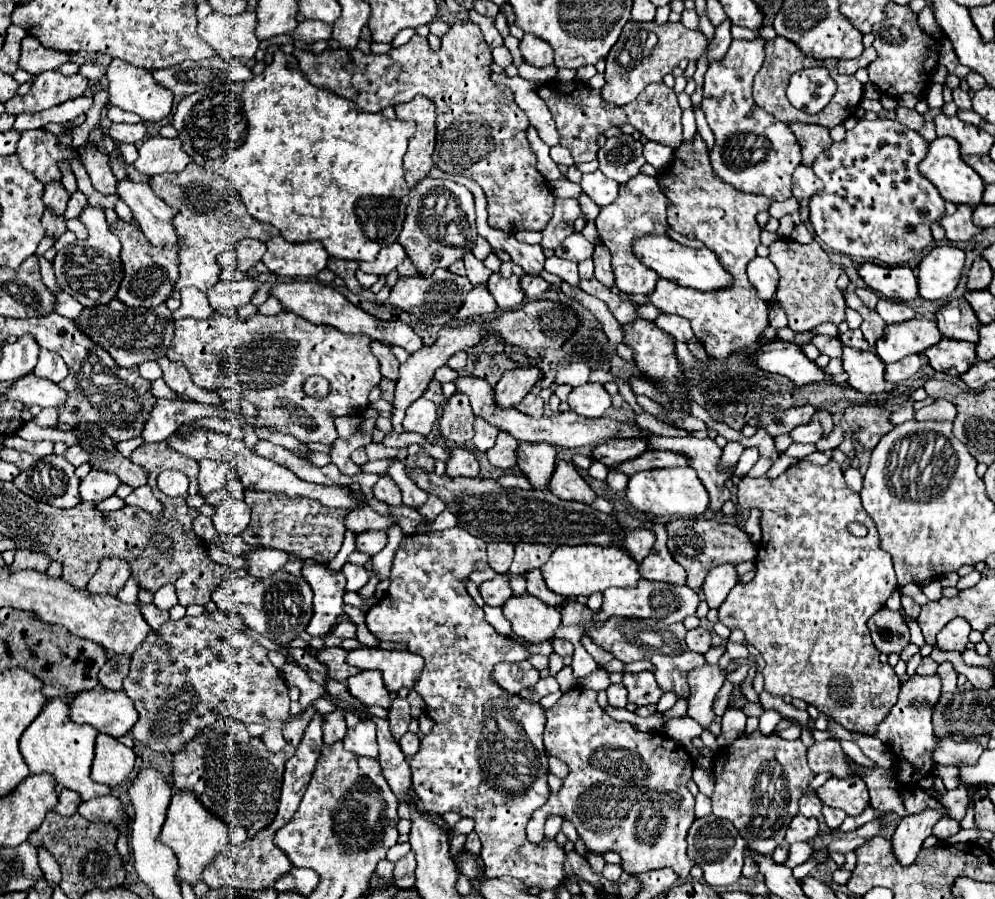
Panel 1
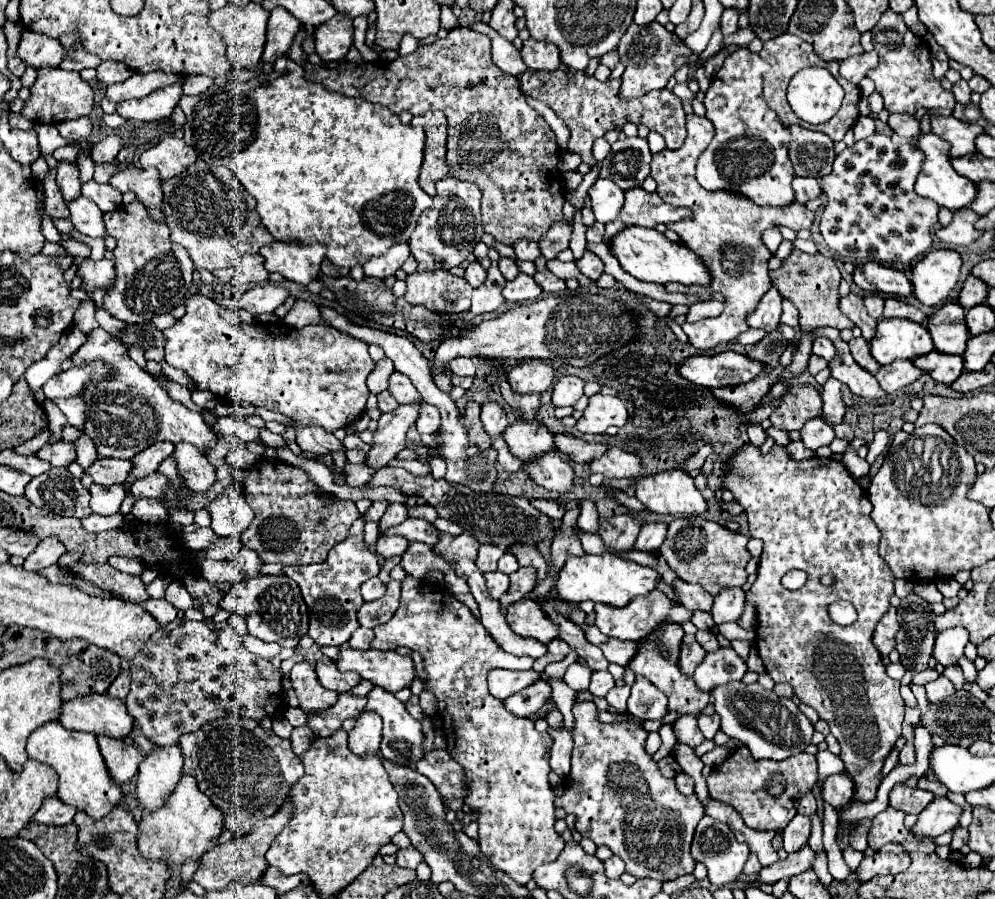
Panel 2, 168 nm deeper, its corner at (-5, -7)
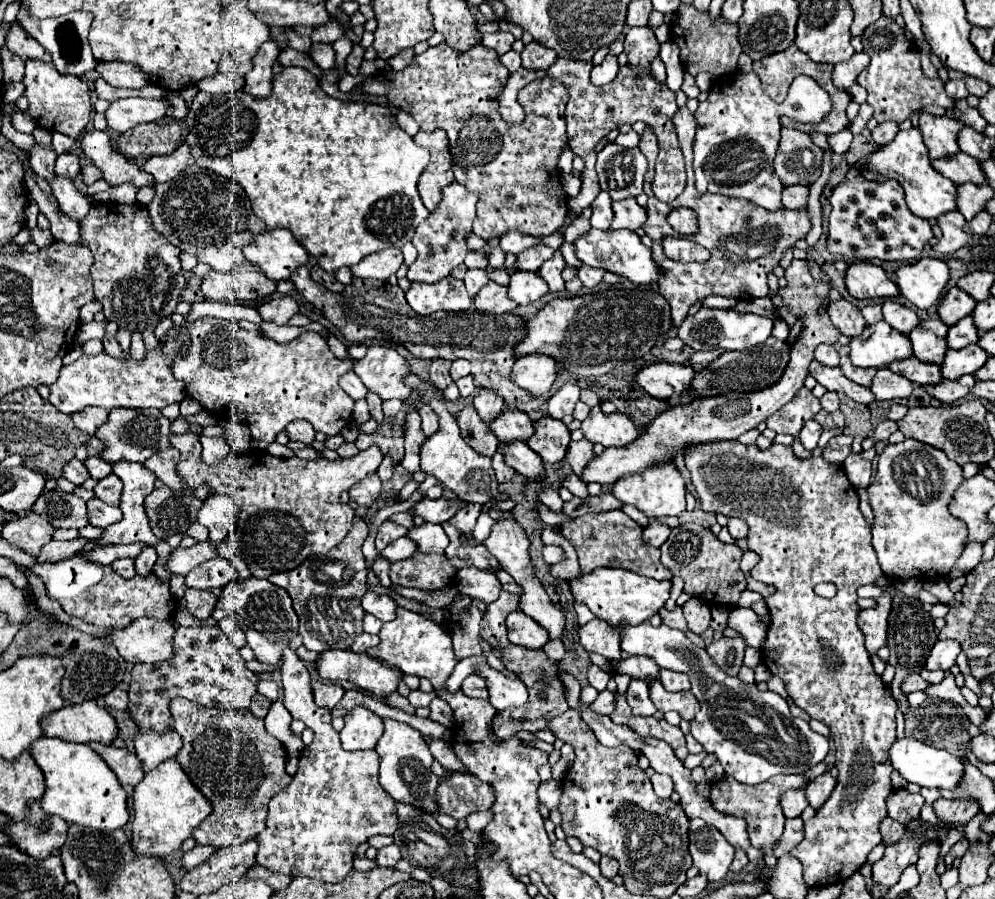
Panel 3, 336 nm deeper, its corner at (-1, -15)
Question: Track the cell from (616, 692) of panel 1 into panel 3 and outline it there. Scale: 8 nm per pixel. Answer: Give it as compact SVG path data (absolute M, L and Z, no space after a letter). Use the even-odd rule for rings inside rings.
M603 690L603 692L599 692L597 700L593 702L593 710L597 714L611 714L613 708L615 708L615 704L617 704L615 702L615 694L609 692L609 690Z

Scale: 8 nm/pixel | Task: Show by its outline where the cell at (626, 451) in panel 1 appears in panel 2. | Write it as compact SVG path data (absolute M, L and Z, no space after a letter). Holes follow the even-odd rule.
M555 434L555 450L567 454L573 462L585 462L585 464L589 460L595 460L597 456L603 456L603 444L587 442L571 434Z

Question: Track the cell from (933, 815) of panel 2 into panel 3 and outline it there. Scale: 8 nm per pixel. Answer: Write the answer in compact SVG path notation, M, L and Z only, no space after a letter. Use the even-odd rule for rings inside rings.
M939 798L937 802L933 802L933 810L935 810L937 818L945 826L961 828L961 826L965 826L979 812L979 804L971 802L971 800L947 800L947 798Z

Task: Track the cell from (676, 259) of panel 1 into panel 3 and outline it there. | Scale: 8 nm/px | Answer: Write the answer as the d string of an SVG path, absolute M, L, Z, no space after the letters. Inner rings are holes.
M591 228L587 236L579 238L575 242L577 248L577 258L583 260L583 264L593 266L593 268L603 268L607 272L613 272L617 276L625 276L637 286L649 286L653 282L659 282L659 278L665 274L653 260L651 248L647 248L641 238L635 232L629 230L595 230Z

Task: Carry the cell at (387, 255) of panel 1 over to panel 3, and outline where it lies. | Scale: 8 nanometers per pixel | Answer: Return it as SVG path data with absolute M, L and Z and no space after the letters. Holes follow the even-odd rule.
M387 248L373 252L365 256L359 264L351 268L353 276L357 278L375 278L375 280L387 280L391 274L399 270L403 264L403 254L399 248Z

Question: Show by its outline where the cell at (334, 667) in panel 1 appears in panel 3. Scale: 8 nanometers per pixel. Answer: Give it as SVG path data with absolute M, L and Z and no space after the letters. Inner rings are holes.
M317 680L311 684L313 688L313 696L315 696L315 704L323 706L323 708L335 708L335 704L343 698L345 688L341 684L333 684L333 682L325 682L325 680Z

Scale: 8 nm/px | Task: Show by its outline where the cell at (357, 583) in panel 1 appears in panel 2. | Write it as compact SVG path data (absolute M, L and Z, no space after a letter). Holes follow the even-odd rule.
M369 578L369 580L361 586L361 594L363 594L363 598L365 598L367 602L379 600L379 598L383 598L383 594L385 594L385 584L383 584L379 578Z

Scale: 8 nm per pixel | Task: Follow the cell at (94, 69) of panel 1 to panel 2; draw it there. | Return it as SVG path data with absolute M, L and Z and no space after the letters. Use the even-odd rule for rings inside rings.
M105 60L97 66L97 80L107 86L117 84L117 82L125 82L131 74L133 74L133 70L127 64L121 64L115 60Z

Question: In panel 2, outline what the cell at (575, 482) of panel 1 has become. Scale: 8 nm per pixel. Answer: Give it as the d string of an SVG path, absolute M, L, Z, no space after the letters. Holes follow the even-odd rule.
M551 450L545 452L541 456L531 458L529 462L525 462L523 466L527 470L527 474L531 476L531 480L547 490L555 490L555 492L569 492L573 488L573 470L567 462L561 460L561 456Z

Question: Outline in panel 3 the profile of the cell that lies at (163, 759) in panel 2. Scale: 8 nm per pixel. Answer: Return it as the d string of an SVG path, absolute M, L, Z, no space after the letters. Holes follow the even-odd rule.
M141 730L135 738L135 754L141 760L143 772L151 772L161 762L175 758L181 750L181 738L175 730L159 736L149 730Z

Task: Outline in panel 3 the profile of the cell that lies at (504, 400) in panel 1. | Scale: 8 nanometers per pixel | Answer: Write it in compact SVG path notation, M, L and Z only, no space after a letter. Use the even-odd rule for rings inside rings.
M521 356L515 360L515 366L511 370L511 380L527 390L531 396L547 394L555 380L555 360L549 356Z

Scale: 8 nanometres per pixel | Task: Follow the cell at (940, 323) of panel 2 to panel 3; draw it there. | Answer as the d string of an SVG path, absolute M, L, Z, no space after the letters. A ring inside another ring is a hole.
M941 320L919 322L917 328L909 334L915 358L929 364L941 364L947 352L947 340L945 340L947 330L949 326Z

